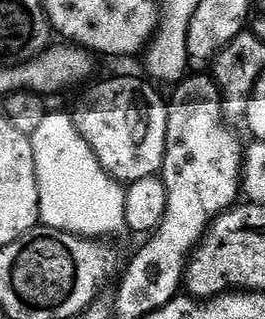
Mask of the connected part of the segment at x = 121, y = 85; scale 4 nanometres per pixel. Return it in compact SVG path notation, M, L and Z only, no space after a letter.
M107 78L88 88L87 99L75 106L73 121L89 148L93 148L103 171L120 184L130 184L154 178L163 169L167 143L167 107L165 98L139 78Z

